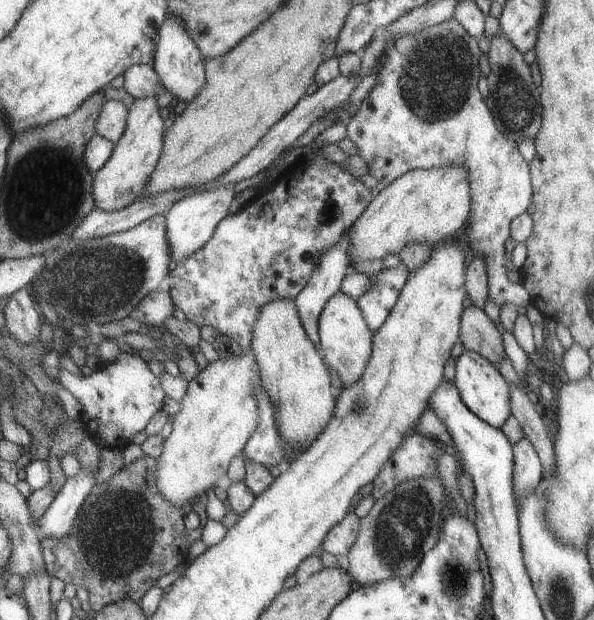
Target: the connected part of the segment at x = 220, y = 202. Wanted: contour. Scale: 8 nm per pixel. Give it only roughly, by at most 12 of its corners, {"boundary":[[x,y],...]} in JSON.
{"boundary":[[237,184],[191,194],[167,210],[175,264],[209,244]]}

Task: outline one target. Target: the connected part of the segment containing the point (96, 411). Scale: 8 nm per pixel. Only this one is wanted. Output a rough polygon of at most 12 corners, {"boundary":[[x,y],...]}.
{"boundary":[[147,356],[61,370],[97,444],[125,446],[165,408]]}

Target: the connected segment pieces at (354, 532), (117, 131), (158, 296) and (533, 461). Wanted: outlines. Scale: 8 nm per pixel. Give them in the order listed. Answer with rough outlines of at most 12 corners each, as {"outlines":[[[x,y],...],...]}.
{"outlines":[[[349,512],[321,550],[347,560],[361,536],[363,518]],[[109,100],[97,134],[119,144],[129,128],[125,100]],[[165,286],[149,294],[133,312],[141,324],[157,326],[177,304]],[[527,436],[515,444],[513,488],[527,496],[543,466]]]}

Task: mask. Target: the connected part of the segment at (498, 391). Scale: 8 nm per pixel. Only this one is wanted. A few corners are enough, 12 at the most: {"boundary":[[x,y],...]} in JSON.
{"boundary":[[481,354],[455,358],[465,406],[501,428],[511,416],[505,378]]}

